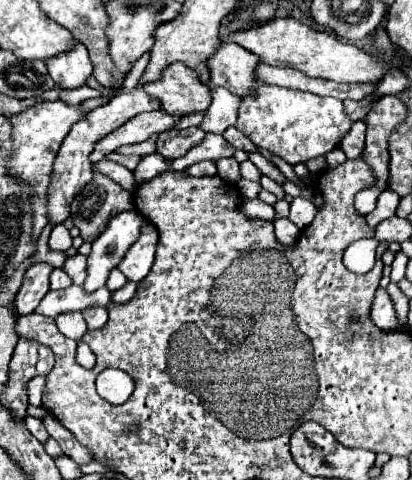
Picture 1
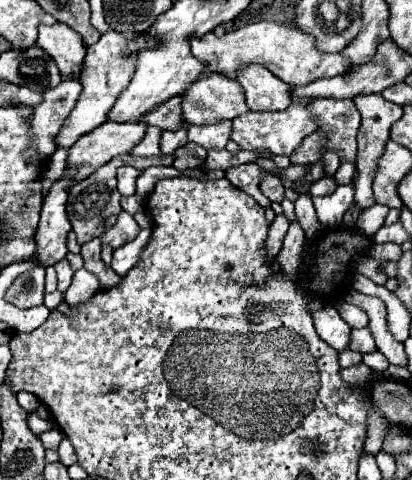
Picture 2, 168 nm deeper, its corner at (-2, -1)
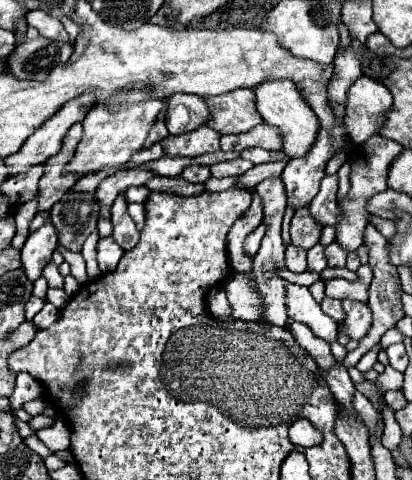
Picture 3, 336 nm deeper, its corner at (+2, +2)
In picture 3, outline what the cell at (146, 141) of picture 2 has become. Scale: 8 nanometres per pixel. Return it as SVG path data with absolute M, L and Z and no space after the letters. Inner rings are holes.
M158 117L156 125L152 127L152 133L148 135L148 141L146 141L146 147L150 147L150 145L154 145L154 143L162 141L164 137L168 137L168 129L166 129L166 125L164 125L164 117Z

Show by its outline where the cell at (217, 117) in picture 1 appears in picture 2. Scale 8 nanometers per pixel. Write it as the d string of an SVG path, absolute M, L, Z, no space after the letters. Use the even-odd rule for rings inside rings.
M224 120L212 126L188 126L188 142L200 144L206 150L220 150L230 140L232 122Z

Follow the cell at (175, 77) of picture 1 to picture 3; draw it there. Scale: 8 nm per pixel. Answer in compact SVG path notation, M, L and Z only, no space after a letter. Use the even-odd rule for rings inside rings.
M234 89L216 97L208 97L206 105L212 113L206 125L222 135L248 131L252 125L262 121L252 105L252 89Z

